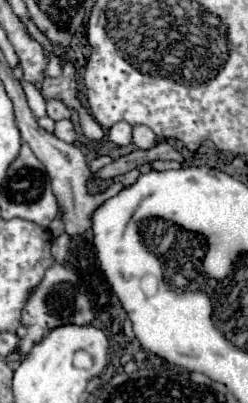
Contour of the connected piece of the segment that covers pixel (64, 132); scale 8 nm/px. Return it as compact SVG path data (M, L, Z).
M60 120L60 122L56 122L54 136L58 136L64 142L74 142L76 140L76 130L74 130L70 120Z

